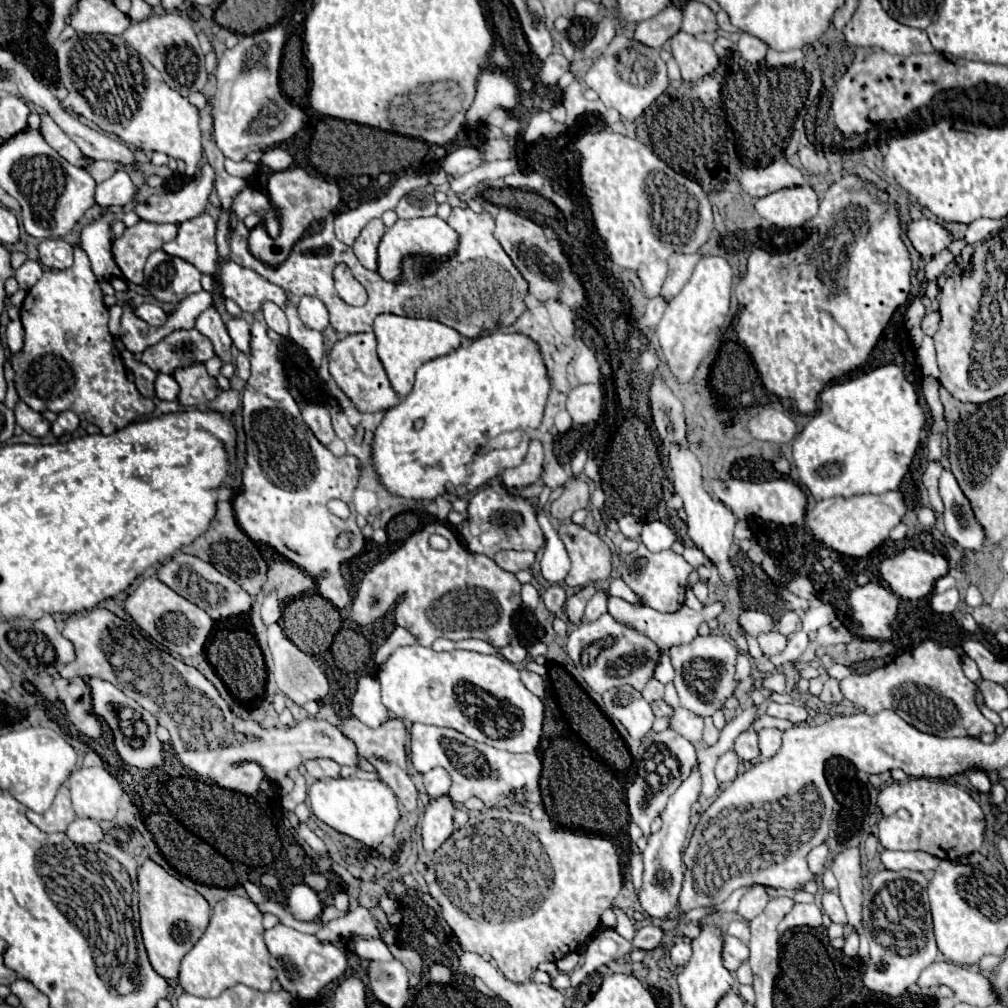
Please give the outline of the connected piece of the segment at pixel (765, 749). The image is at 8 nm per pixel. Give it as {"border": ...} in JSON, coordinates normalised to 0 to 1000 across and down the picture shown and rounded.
{"border":[[[758,722],[752,730],[756,752],[766,752],[766,748],[770,748],[770,744],[776,740],[776,726],[772,722]]]}

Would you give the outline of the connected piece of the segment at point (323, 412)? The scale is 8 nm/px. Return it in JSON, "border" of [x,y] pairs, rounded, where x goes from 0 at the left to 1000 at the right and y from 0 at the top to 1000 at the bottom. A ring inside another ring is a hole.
{"border":[[[306,401],[300,407],[300,415],[306,421],[306,425],[310,427],[310,431],[315,435],[317,440],[327,442],[327,438],[333,435],[327,415],[325,415],[325,407],[323,403],[315,403],[315,401]]]}

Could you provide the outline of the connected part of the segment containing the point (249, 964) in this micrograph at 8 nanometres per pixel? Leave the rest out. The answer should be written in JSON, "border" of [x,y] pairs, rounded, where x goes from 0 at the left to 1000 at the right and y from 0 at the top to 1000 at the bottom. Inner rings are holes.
{"border":[[[226,888],[210,901],[208,917],[192,940],[181,950],[179,978],[181,980],[210,980],[216,988],[222,980],[244,976],[266,984],[274,966],[266,956],[266,942],[262,937],[260,905],[245,888]]]}

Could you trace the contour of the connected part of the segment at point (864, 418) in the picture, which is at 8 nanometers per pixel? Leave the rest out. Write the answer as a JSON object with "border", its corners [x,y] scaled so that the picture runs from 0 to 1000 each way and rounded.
{"border":[[[879,361],[841,379],[825,381],[813,391],[812,413],[788,433],[792,472],[810,496],[887,486],[905,460],[917,421],[919,409],[893,361]]]}

